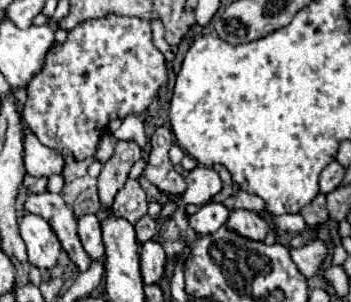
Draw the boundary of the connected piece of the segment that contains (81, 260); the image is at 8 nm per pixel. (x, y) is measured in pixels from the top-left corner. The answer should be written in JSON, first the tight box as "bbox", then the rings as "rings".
{"bbox":[24,191,92,271],"rings":[[[48,191],[42,195],[28,195],[24,207],[28,213],[40,215],[50,223],[50,227],[54,229],[54,233],[62,243],[62,249],[68,253],[68,257],[74,261],[74,265],[80,271],[86,271],[90,267],[92,259],[80,243],[80,237],[76,231],[76,217],[72,209],[64,203],[62,195],[54,195]]]}

